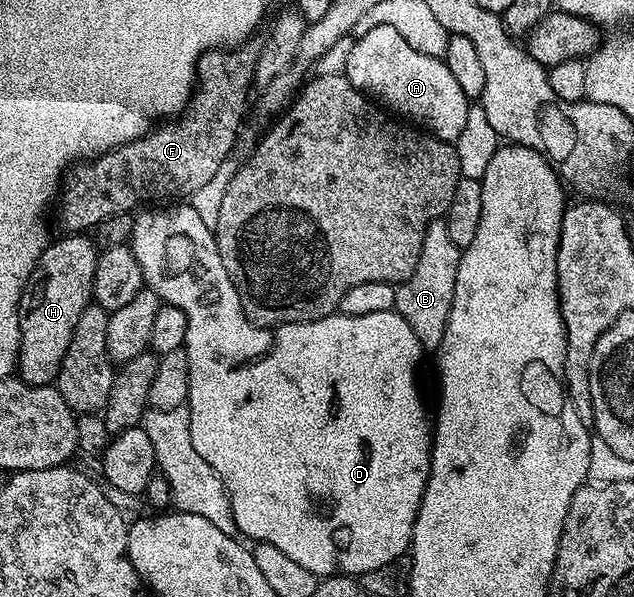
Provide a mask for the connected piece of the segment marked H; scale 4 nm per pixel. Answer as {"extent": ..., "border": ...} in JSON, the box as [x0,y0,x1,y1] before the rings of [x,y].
{"extent":[17,232,100,386],"border":[[[75,232],[63,237],[67,238],[52,241],[45,248],[19,301],[17,374],[34,386],[49,386],[58,379],[61,360],[65,360],[69,340],[73,340],[73,328],[77,328],[81,312],[93,302],[91,293],[100,251],[86,233]]]}

